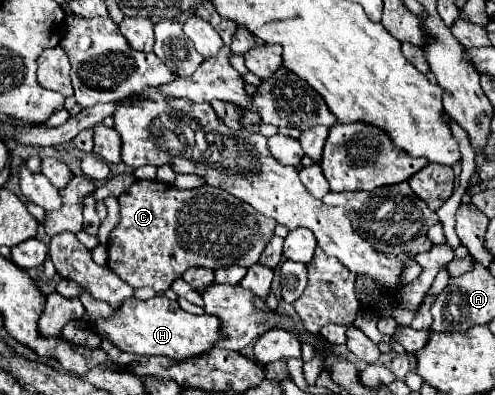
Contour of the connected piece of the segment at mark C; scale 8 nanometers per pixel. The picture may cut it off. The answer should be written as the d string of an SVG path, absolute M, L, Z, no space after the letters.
M138 180L120 198L120 222L114 226L108 238L108 268L128 282L132 288L150 286L158 294L166 292L174 280L178 280L188 268L226 268L244 266L250 268L258 262L266 244L274 236L276 220L252 210L246 202L240 202L232 194L214 186L200 186L192 190L178 190L172 184L158 180Z

